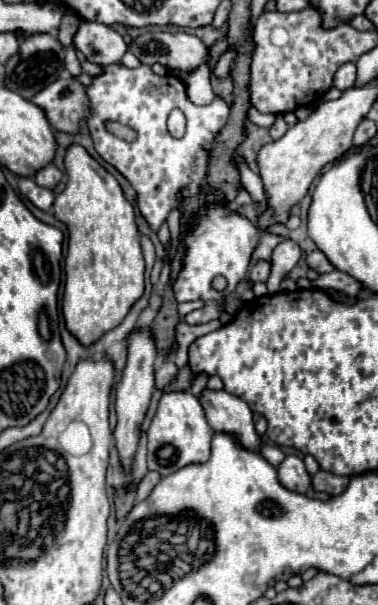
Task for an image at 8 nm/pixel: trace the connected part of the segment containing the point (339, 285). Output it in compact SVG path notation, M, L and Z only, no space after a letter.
M333 269L331 273L319 275L319 279L313 281L313 287L324 291L335 289L339 293L345 293L347 297L357 297L361 283L355 281L353 277L349 277L347 273Z

